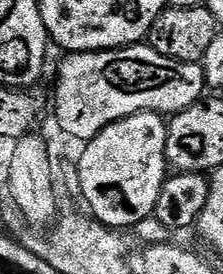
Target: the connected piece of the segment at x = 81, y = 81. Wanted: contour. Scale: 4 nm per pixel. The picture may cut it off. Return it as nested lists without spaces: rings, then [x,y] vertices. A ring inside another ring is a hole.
[[[149,46],[111,48],[109,52],[71,52],[63,57],[62,65],[58,68],[58,85],[54,88],[54,112],[58,115],[59,126],[81,142],[90,141],[112,122],[137,112],[173,114],[184,110],[192,106],[192,102],[201,100],[207,91],[201,63],[164,58],[164,54]]]

